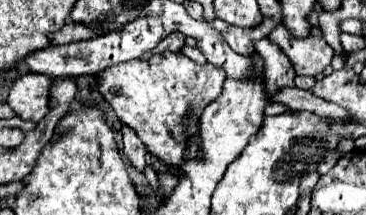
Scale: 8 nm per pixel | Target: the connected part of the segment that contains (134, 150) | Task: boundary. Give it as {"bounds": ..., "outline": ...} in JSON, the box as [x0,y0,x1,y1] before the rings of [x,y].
{"bounds":[121,125,147,173],"outline":[[[123,125],[121,133],[123,133],[123,153],[125,153],[127,159],[135,165],[135,169],[143,173],[145,163],[147,163],[147,151],[145,151],[145,145],[141,143],[141,139],[137,137],[137,133],[135,133],[131,127]]]}

